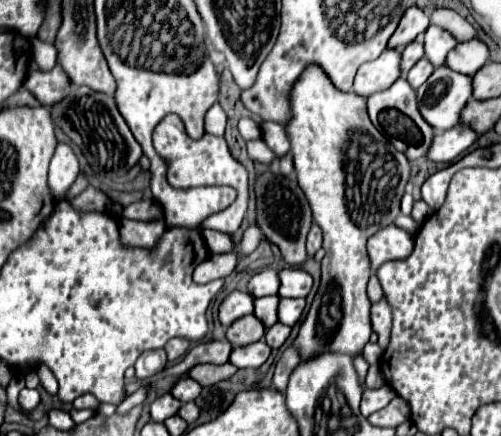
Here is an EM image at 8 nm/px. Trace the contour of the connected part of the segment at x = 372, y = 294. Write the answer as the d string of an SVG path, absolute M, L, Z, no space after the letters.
M372 274L367 284L367 294L371 303L378 302L383 296L383 290L375 274Z

